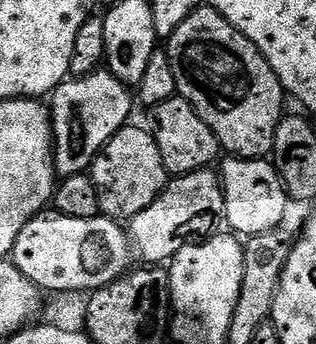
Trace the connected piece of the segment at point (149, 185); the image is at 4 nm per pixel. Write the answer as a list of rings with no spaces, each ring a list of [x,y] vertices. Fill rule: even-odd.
[[[127,126],[120,129],[95,156],[88,175],[98,191],[101,215],[119,222],[129,221],[130,217],[152,206],[168,183],[168,173],[160,158],[160,150],[145,127]]]

